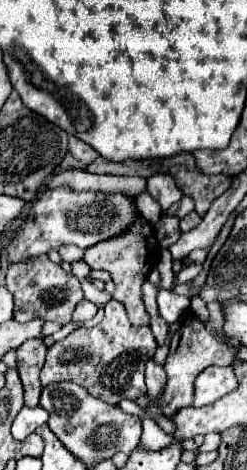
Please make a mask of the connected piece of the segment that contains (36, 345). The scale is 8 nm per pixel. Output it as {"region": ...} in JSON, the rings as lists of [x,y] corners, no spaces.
{"region":[[[32,339],[32,341],[24,341],[18,349],[16,349],[16,357],[18,357],[18,373],[24,385],[24,403],[28,407],[38,405],[40,399],[40,371],[46,359],[46,345],[42,339]]]}

